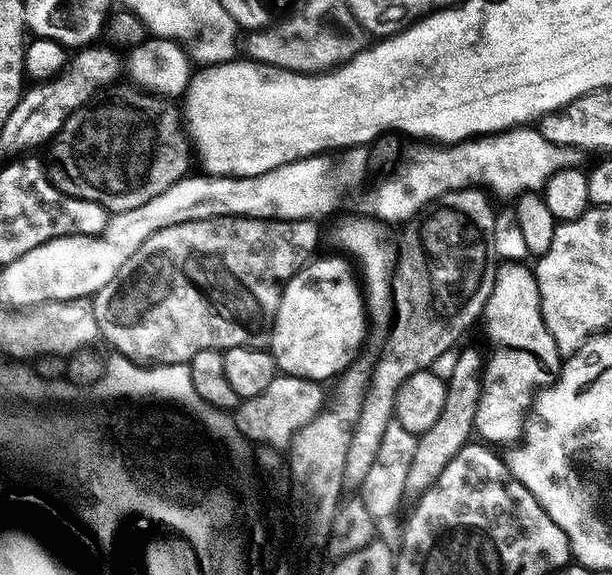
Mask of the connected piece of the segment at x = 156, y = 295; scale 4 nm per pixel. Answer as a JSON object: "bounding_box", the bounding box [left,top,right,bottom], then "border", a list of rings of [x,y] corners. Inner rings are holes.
{"bounding_box":[91,216,322,364],"border":[[[222,216],[221,218],[211,218],[210,220],[190,220],[189,222],[183,222],[182,224],[170,224],[168,228],[162,228],[158,232],[154,232],[154,236],[150,236],[150,240],[146,240],[142,246],[138,248],[136,252],[134,252],[134,256],[130,256],[130,260],[126,260],[126,264],[122,264],[122,268],[118,268],[118,272],[114,276],[114,280],[110,280],[110,284],[103,286],[101,290],[99,290],[91,299],[91,304],[94,308],[94,320],[100,329],[99,337],[101,339],[105,338],[105,340],[108,341],[114,349],[116,349],[113,351],[116,351],[127,358],[133,360],[145,360],[156,364],[167,364],[169,362],[183,362],[187,364],[192,361],[194,356],[198,356],[198,352],[206,352],[207,350],[219,350],[223,352],[229,350],[230,348],[234,348],[235,346],[263,347],[265,343],[269,341],[272,332],[272,325],[278,316],[278,298],[282,298],[284,286],[291,278],[293,278],[294,275],[299,274],[300,271],[308,265],[310,259],[317,253],[317,251],[315,252],[316,245],[318,245],[320,242],[322,242],[322,232],[310,232],[310,234],[302,234],[302,236],[296,236],[296,238],[292,238],[292,236],[290,236],[290,230],[286,232],[286,226],[278,226],[278,224],[274,224],[274,218],[243,218],[242,216]],[[272,234],[276,234],[276,236],[278,236],[278,246],[280,246],[280,250],[272,250]]]}

